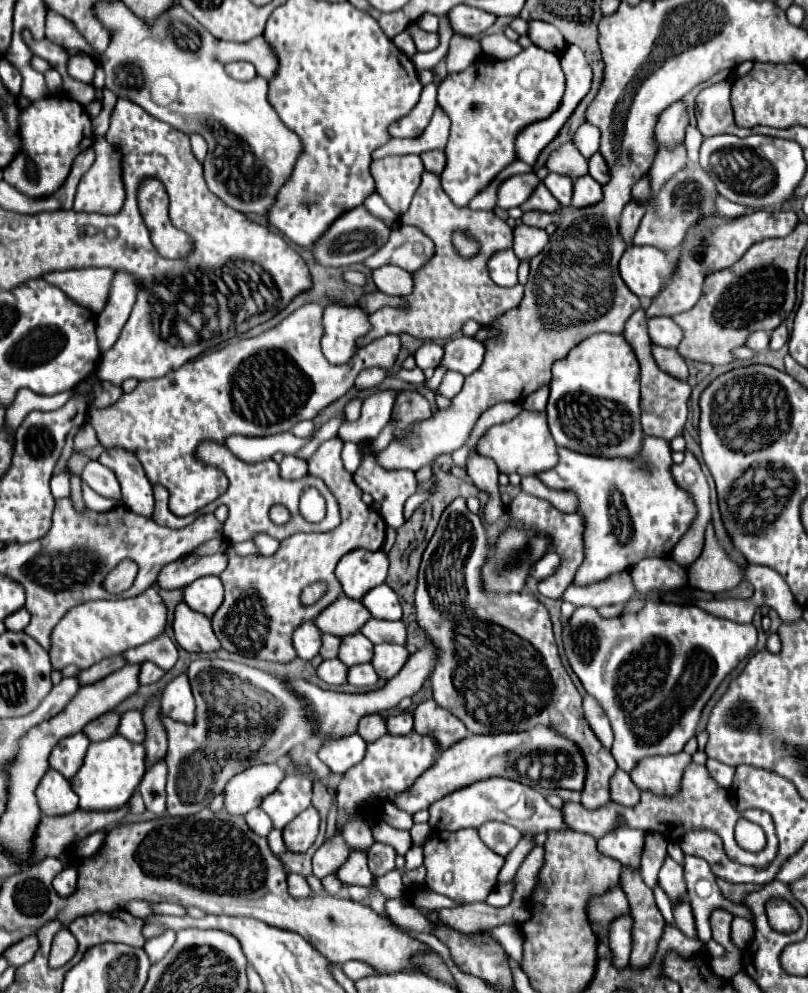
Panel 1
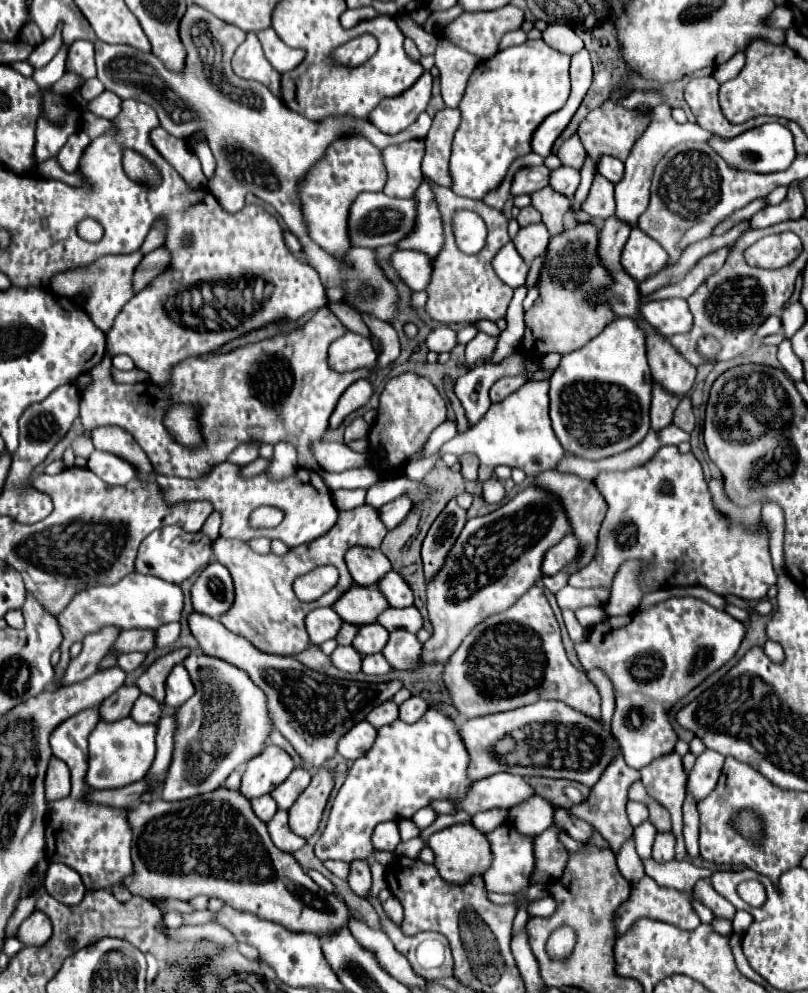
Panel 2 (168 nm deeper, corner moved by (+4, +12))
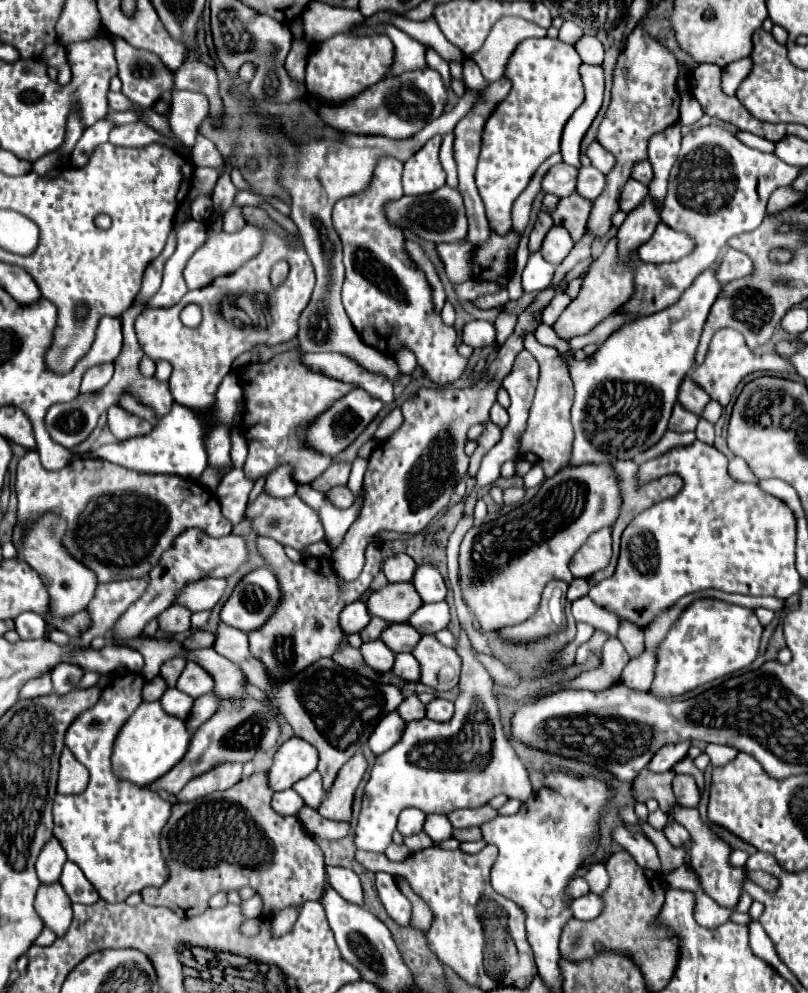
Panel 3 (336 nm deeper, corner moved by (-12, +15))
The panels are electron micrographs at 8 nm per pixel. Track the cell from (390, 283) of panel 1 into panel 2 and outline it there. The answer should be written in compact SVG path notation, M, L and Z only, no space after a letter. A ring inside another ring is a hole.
M396 251L390 257L390 265L412 291L424 291L430 283L432 259L420 251Z

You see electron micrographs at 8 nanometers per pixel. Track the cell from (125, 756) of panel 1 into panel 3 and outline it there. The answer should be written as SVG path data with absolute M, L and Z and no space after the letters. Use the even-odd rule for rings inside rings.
M142 702L136 712L128 718L124 728L120 730L116 744L112 766L118 778L130 780L138 786L148 786L168 774L188 752L192 740L192 732L186 728L186 720L166 714L160 702Z

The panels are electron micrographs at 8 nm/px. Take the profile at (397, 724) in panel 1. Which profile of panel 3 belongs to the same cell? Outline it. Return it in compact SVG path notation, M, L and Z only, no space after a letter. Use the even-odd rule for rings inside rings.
M436 698L426 706L426 716L436 722L446 722L448 718L452 718L452 714L454 714L454 704L450 700Z

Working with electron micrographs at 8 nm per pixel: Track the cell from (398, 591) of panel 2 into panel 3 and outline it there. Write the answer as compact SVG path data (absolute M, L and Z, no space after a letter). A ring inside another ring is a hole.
M418 566L416 574L412 578L412 584L416 586L416 590L424 602L438 602L438 600L446 598L444 578L432 566Z

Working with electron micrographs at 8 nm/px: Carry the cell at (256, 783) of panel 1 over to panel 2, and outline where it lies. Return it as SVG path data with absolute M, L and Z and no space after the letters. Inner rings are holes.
M268 745L260 755L246 763L246 771L242 775L240 793L246 799L254 799L270 793L276 785L280 785L294 769L292 757L276 745Z

